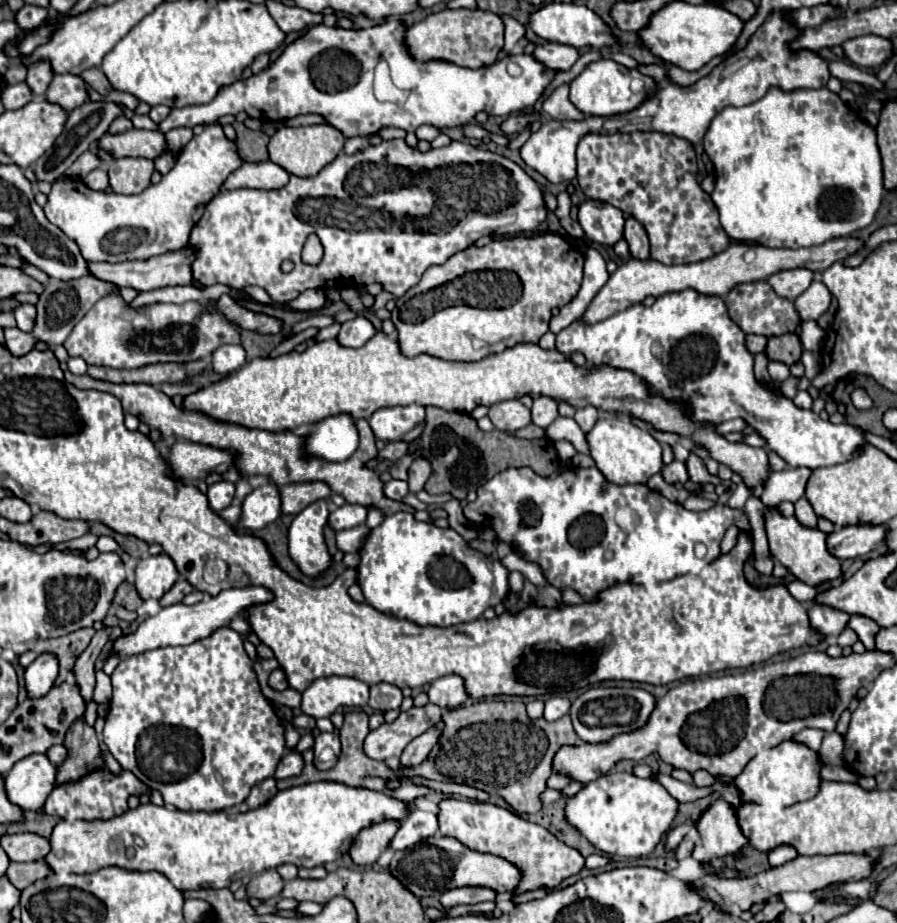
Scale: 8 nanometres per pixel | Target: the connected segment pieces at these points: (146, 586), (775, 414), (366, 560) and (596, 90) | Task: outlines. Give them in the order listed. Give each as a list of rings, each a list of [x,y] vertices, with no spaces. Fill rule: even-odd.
[[[158,554],[142,558],[136,566],[136,590],[142,600],[160,600],[178,580],[178,570],[170,556]]]
[[[682,290],[658,296],[652,306],[634,304],[596,324],[576,320],[556,336],[556,350],[566,356],[582,352],[588,366],[608,364],[640,374],[650,384],[652,394],[684,400],[694,420],[722,422],[738,416],[746,418],[768,440],[768,450],[774,450],[790,466],[814,470],[860,456],[860,450],[866,446],[866,432],[862,428],[822,420],[812,410],[796,408],[790,398],[756,382],[754,356],[748,352],[744,338],[746,334],[730,320],[722,298]],[[654,340],[660,340],[664,346],[662,360],[656,360],[650,352]]]
[[[396,512],[384,518],[384,522],[370,532],[362,550],[358,566],[358,584],[364,592],[366,604],[394,618],[406,618],[420,626],[454,626],[472,622],[482,616],[486,606],[504,602],[508,590],[508,568],[500,560],[492,560],[482,552],[468,546],[468,542],[452,528],[438,528],[426,522],[414,520],[410,512]]]
[[[602,58],[598,62],[592,62],[576,80],[572,80],[570,102],[586,116],[616,116],[632,112],[636,106],[640,106],[646,100],[646,96],[634,94],[630,90],[630,82],[634,76],[638,76],[638,70],[630,70],[614,60]]]

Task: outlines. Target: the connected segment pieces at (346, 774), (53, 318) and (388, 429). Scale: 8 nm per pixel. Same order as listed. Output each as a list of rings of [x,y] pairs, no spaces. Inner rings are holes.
[[[348,712],[344,716],[344,726],[340,728],[340,740],[342,740],[342,754],[338,758],[338,764],[328,770],[328,772],[320,772],[314,768],[312,764],[312,752],[304,752],[304,770],[300,776],[294,776],[294,778],[286,778],[286,780],[280,780],[278,782],[278,790],[286,790],[290,786],[300,786],[300,784],[310,784],[310,782],[340,782],[340,784],[346,784],[346,786],[354,786],[354,788],[368,788],[368,790],[384,790],[386,788],[386,782],[382,780],[388,780],[388,778],[396,778],[396,776],[418,776],[422,774],[420,772],[420,766],[416,768],[396,768],[396,770],[390,770],[384,762],[376,762],[372,758],[368,758],[362,750],[362,744],[364,744],[364,738],[368,736],[368,714],[364,712]]]
[[[84,276],[84,278],[76,278],[76,280],[66,280],[66,282],[64,280],[52,280],[44,288],[44,292],[38,296],[38,302],[36,302],[38,316],[36,316],[34,328],[30,332],[20,332],[20,330],[12,330],[12,328],[4,330],[8,350],[12,352],[12,356],[20,358],[20,356],[32,352],[36,342],[44,342],[48,346],[62,344],[68,338],[68,334],[72,332],[72,328],[76,326],[76,322],[80,322],[80,318],[94,306],[94,302],[98,302],[102,296],[106,296],[112,290],[118,290],[126,302],[132,302],[140,294],[138,290],[118,288],[118,286],[110,284],[110,282],[104,282],[104,280],[98,280],[98,278],[92,278],[92,276]]]
[[[396,406],[396,408],[384,408],[376,410],[370,418],[370,428],[374,430],[374,436],[384,442],[396,442],[400,440],[408,430],[422,424],[424,420],[424,406]]]

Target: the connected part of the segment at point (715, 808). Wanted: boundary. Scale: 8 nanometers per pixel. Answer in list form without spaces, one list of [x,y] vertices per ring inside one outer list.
[[[716,800],[708,806],[698,820],[698,832],[702,836],[702,846],[696,846],[692,854],[698,862],[742,852],[748,842],[738,826],[734,806],[726,800]]]

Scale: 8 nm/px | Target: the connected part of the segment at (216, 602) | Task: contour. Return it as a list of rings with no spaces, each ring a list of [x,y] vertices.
[[[244,586],[244,588],[228,588],[222,590],[216,596],[206,596],[202,602],[186,606],[186,604],[174,604],[162,608],[156,616],[146,618],[138,630],[130,636],[120,636],[114,644],[114,654],[140,654],[146,650],[154,650],[160,646],[182,646],[182,644],[192,644],[202,638],[212,636],[218,628],[230,626],[230,622],[236,616],[242,616],[246,608],[258,606],[264,602],[270,602],[274,594],[266,590],[264,586]]]

